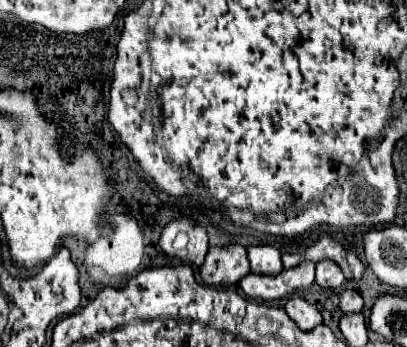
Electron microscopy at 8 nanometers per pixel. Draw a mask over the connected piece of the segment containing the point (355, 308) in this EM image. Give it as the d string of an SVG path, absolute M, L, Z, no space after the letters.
M343 290L339 308L343 310L343 314L357 314L363 310L363 300L355 290Z

